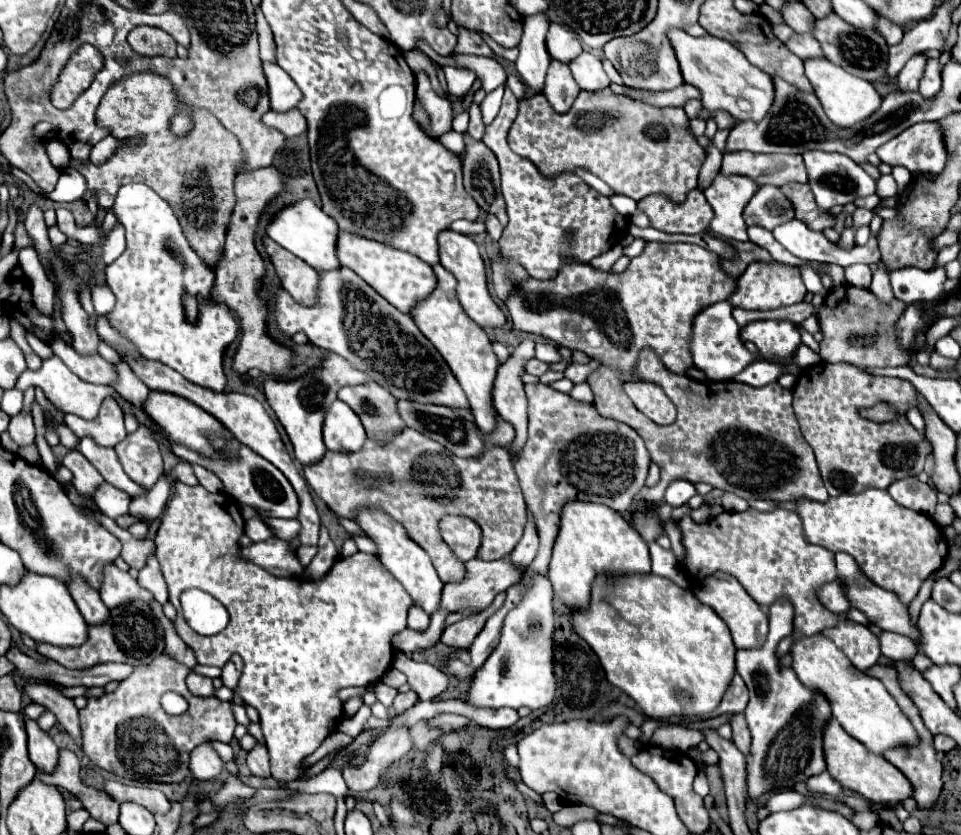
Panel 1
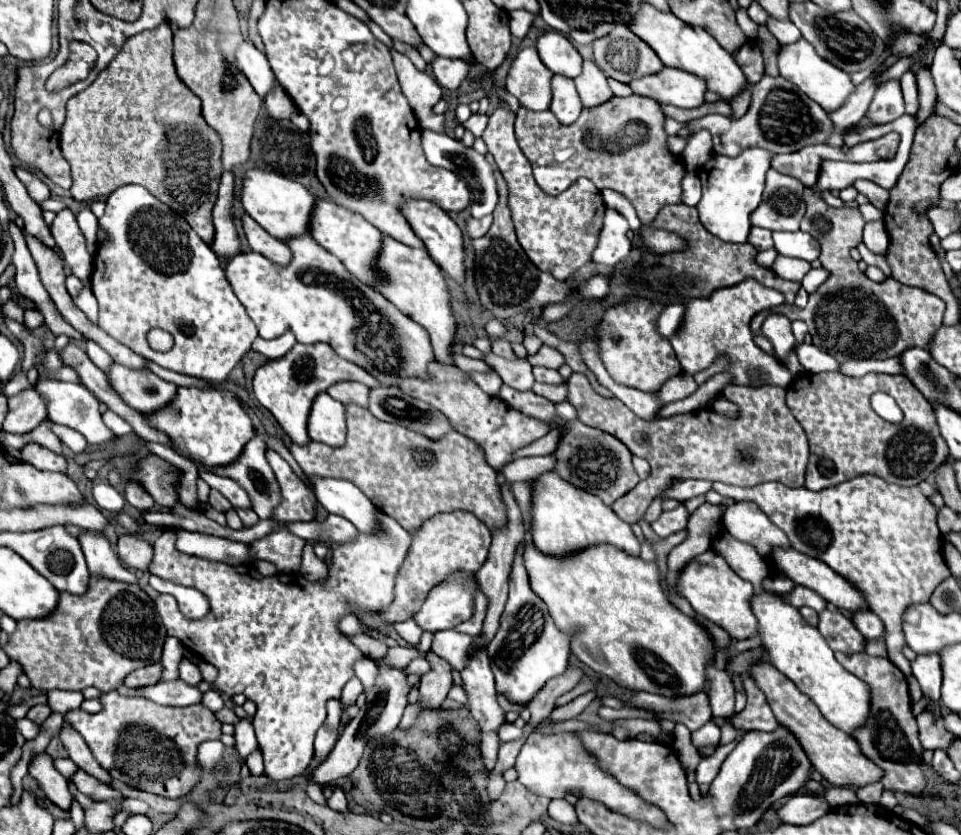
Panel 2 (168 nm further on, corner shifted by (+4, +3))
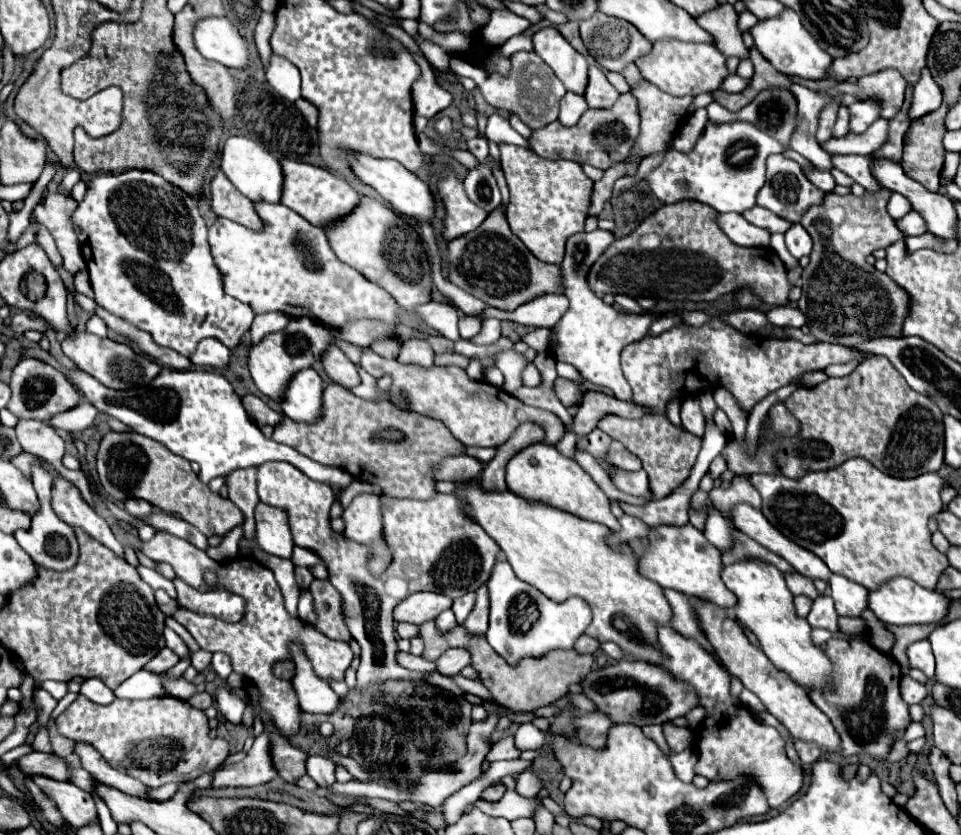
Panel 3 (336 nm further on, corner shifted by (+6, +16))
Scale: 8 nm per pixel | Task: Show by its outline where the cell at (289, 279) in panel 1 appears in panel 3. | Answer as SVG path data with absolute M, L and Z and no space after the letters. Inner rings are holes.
M217 170L217 174L211 180L211 192L209 192L209 206L217 216L229 218L245 228L251 230L259 230L261 218L257 216L257 212L253 210L253 204L247 196L243 196L233 184L231 180L227 180L227 176Z

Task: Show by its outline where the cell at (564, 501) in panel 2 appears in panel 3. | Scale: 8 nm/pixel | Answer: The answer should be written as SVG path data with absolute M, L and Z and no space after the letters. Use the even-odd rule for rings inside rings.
M547 442L529 444L527 448L511 456L505 468L505 480L507 480L507 488L523 496L525 500L545 502L559 510L571 512L579 518L599 522L611 530L619 530L619 522L611 514L609 498L603 494L603 490L591 480L591 476L573 458L565 458L563 454L557 452L555 446Z

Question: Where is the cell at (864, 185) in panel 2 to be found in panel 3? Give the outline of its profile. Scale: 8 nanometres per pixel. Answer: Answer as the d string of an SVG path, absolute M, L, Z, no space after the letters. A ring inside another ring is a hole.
M831 156L833 168L845 172L855 182L859 182L865 190L877 190L879 182L869 172L869 158L867 156Z

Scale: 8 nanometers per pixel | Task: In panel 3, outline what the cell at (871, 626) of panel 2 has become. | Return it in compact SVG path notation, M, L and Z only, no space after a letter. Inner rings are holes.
M831 574L829 588L839 616L859 616L867 608L867 590L853 580Z

